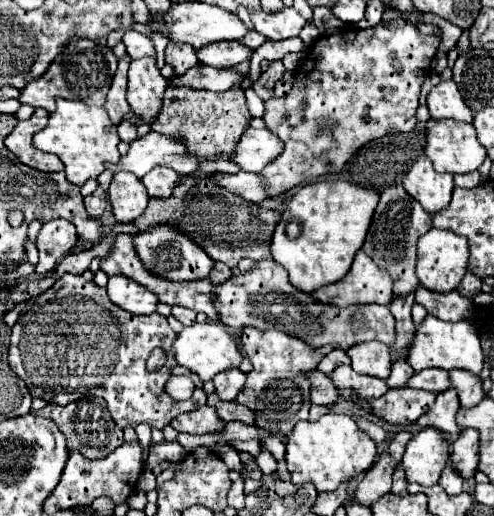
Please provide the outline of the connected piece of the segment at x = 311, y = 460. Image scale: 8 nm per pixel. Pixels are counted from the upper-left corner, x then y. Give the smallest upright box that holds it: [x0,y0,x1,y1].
[287,414,375,492]

